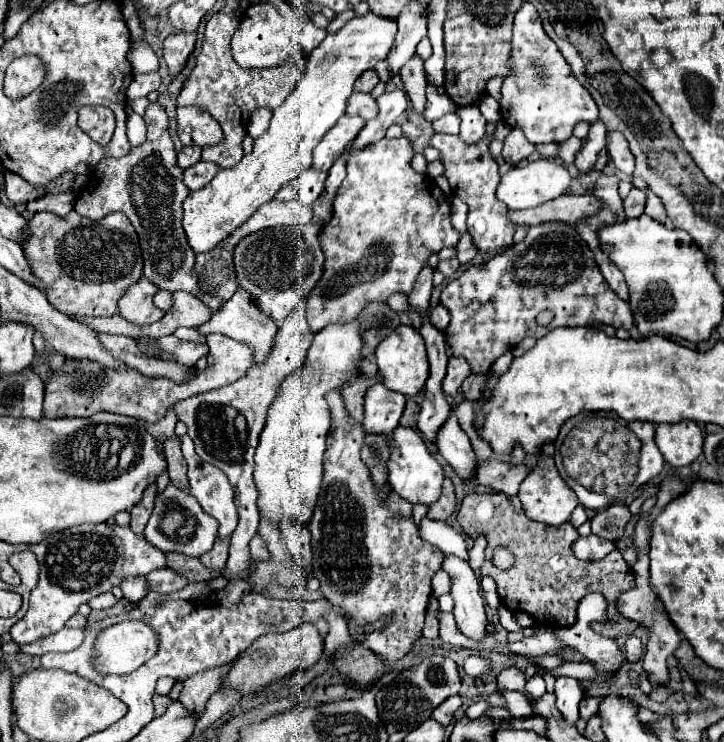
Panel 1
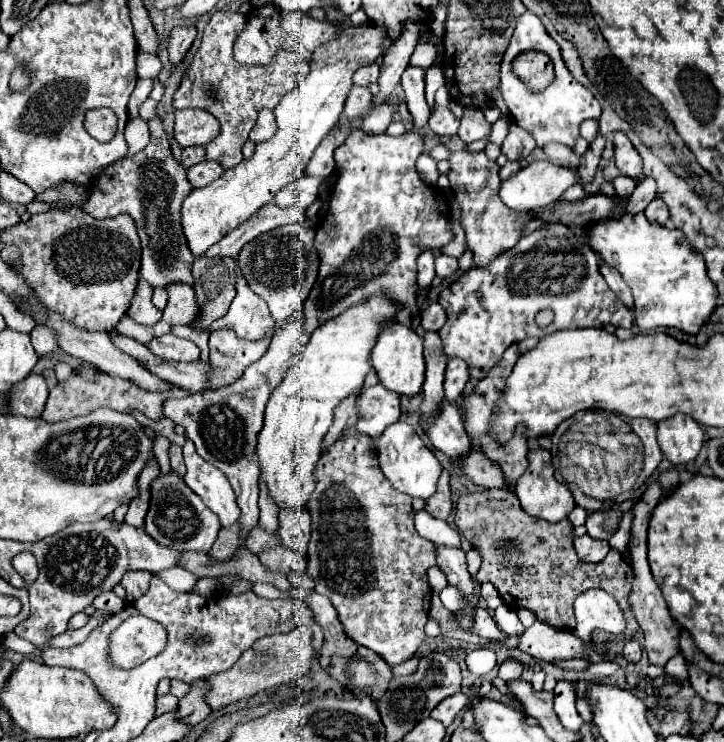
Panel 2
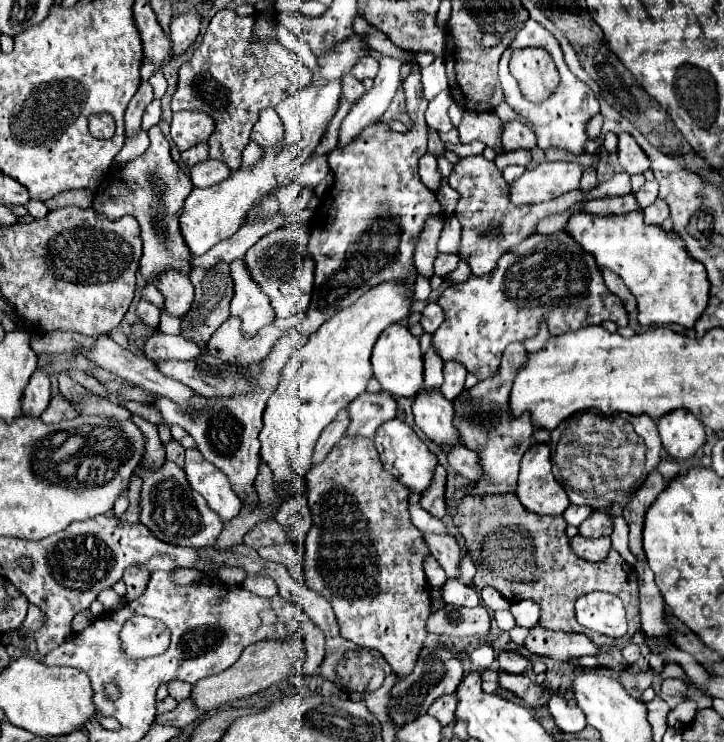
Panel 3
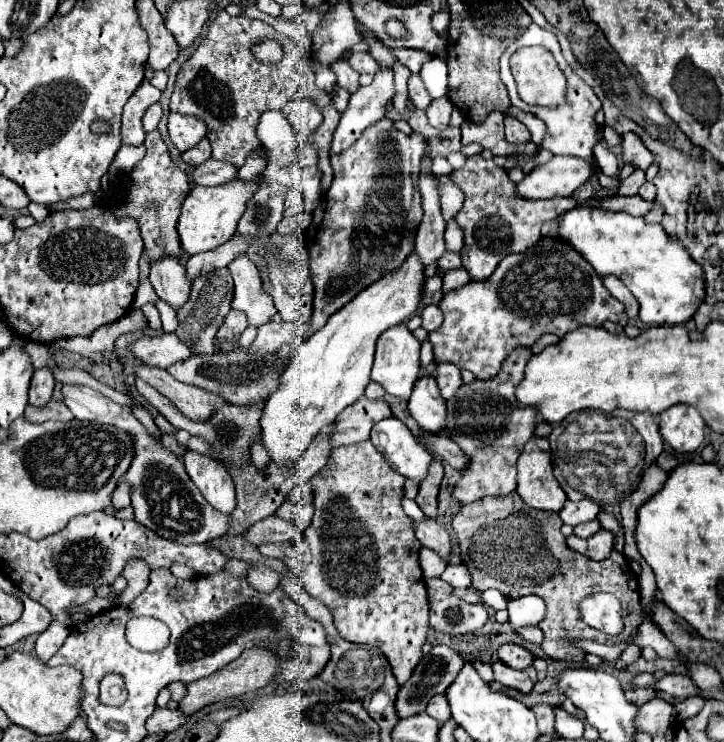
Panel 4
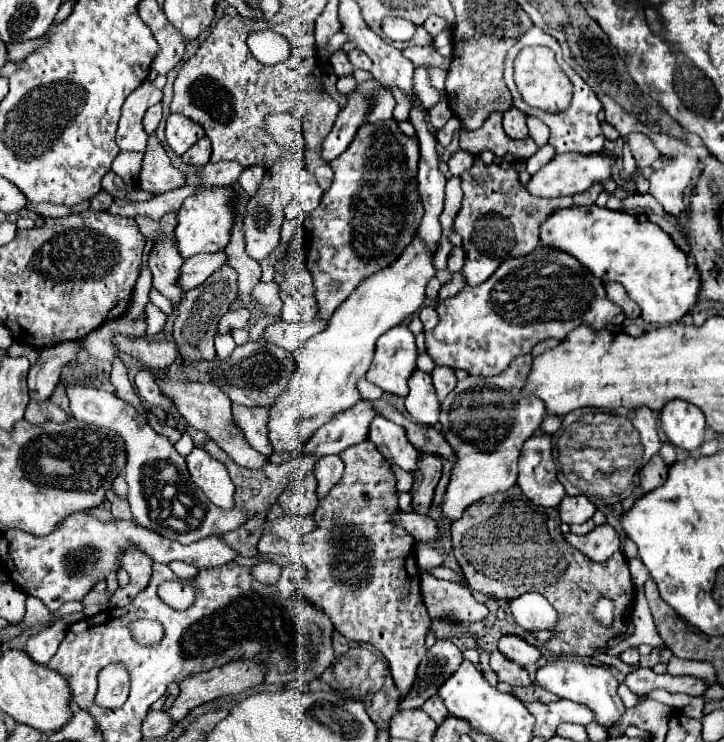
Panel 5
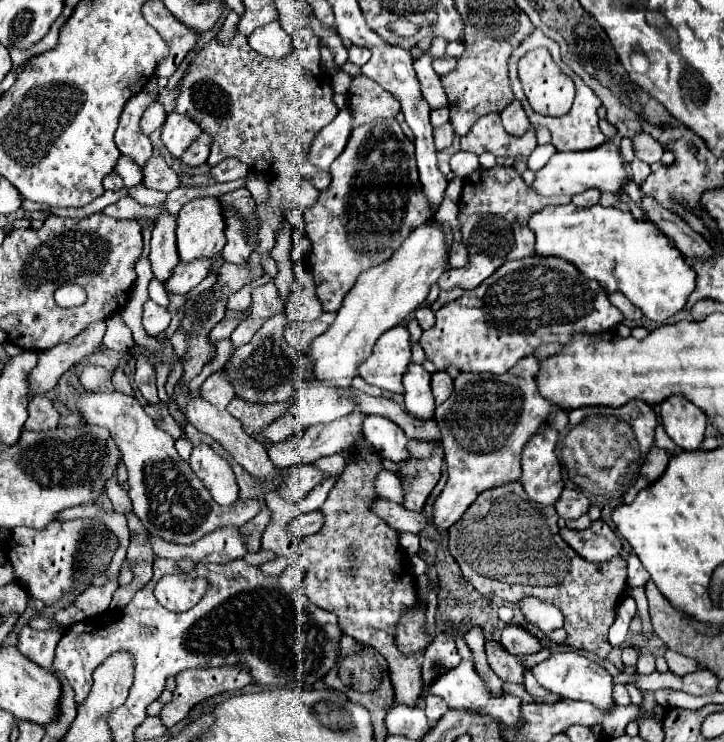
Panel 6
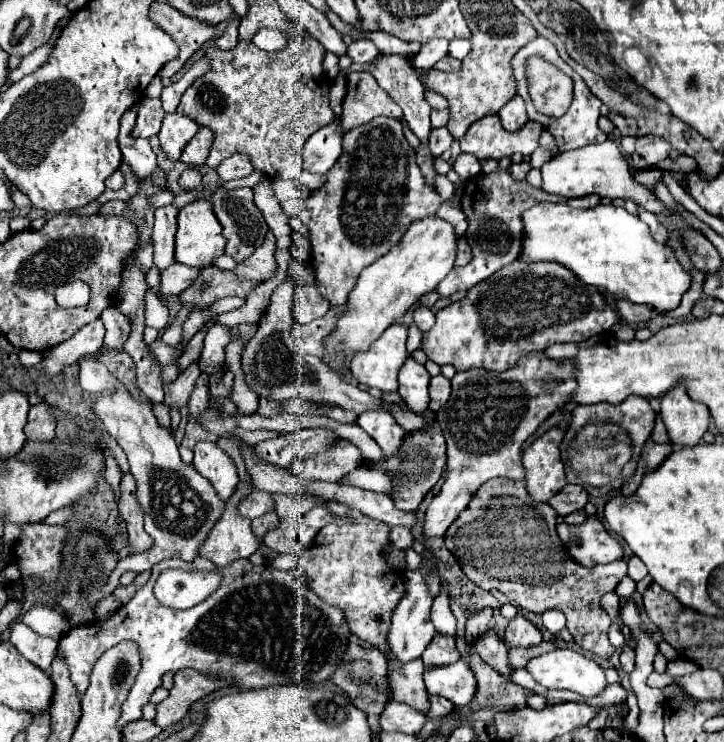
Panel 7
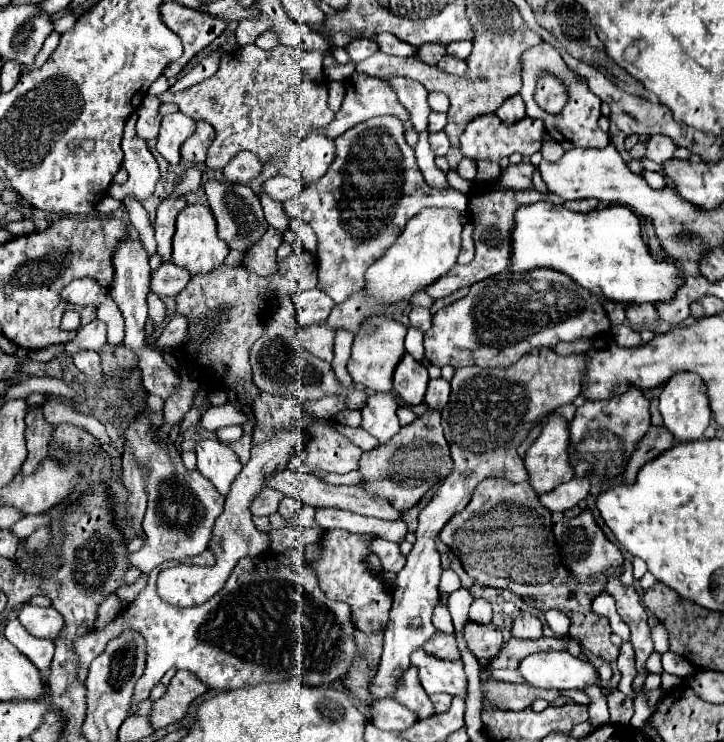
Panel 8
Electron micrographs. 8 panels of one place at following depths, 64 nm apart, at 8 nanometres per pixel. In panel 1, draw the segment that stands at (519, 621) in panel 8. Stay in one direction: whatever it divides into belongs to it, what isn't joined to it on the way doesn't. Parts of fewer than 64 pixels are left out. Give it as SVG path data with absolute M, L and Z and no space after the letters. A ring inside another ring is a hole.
M510 666L506 670L502 670L498 674L498 692L502 694L502 690L518 690L524 692L524 684L526 684L526 676L522 670Z

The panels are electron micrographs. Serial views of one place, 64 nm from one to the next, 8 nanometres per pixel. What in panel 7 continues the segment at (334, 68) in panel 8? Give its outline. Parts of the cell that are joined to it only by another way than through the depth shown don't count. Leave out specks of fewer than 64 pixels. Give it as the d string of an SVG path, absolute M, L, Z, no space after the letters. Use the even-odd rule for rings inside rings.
M380 52L380 56L376 56L374 62L370 62L370 64L352 63L350 70L346 70L346 72L341 71L340 73L347 74L353 71L372 74L372 76L376 78L376 82L378 82L378 84L396 100L396 104L402 108L404 120L406 120L408 128L420 138L420 146L416 148L416 162L418 162L418 166L420 166L420 170L422 170L422 176L424 176L426 184L436 190L436 184L434 184L434 178L436 178L434 156L432 156L432 152L430 152L430 148L428 148L428 136L430 136L430 130L432 130L432 128L430 128L430 112L432 112L432 108L430 108L430 104L428 104L426 98L424 98L424 86L422 86L422 82L420 82L418 76L416 76L416 72L414 72L414 68L412 68L412 64L410 64L410 58L408 58L408 56L400 56L400 54L382 54L382 52Z

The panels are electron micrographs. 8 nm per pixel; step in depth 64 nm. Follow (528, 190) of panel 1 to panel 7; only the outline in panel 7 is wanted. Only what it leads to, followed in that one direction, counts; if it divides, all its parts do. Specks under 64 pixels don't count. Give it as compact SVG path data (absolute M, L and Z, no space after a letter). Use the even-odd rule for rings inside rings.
M606 140L604 144L594 144L588 148L578 148L572 152L558 152L550 162L542 166L542 190L548 194L558 194L564 198L578 198L586 194L598 194L602 198L622 198L622 200L634 200L636 204L642 204L652 214L666 214L666 230L668 230L668 246L674 242L678 248L682 248L682 242L678 236L678 224L688 226L688 222L674 210L668 210L660 198L656 198L648 188L640 186L630 168L626 166L626 158L620 154L620 148L614 140Z

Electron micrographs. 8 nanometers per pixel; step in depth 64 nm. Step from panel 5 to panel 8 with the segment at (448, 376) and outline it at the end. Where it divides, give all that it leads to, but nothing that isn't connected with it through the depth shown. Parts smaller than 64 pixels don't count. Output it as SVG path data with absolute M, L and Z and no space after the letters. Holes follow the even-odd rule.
M436 378L428 382L426 404L432 410L442 410L448 404L448 396L450 396L450 382L446 382L444 378Z

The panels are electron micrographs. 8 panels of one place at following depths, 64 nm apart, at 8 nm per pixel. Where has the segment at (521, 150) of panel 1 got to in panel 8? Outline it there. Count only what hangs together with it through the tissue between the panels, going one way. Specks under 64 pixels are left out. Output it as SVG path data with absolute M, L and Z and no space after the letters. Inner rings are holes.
M516 94L516 96L508 98L508 100L506 100L498 110L496 110L496 116L498 116L502 122L506 122L506 124L514 124L514 122L522 120L522 118L526 116L522 96Z

